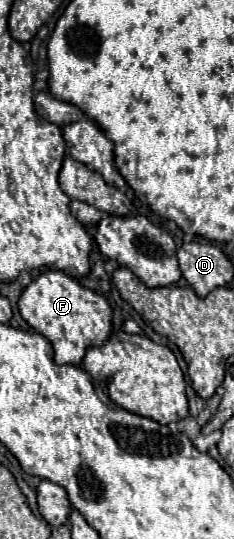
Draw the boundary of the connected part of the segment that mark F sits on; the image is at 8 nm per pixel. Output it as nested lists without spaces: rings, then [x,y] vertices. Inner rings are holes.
[[[42,271],[22,291],[18,309],[22,319],[52,343],[54,361],[60,365],[80,365],[88,347],[106,343],[112,333],[112,309],[108,301],[64,271]]]

